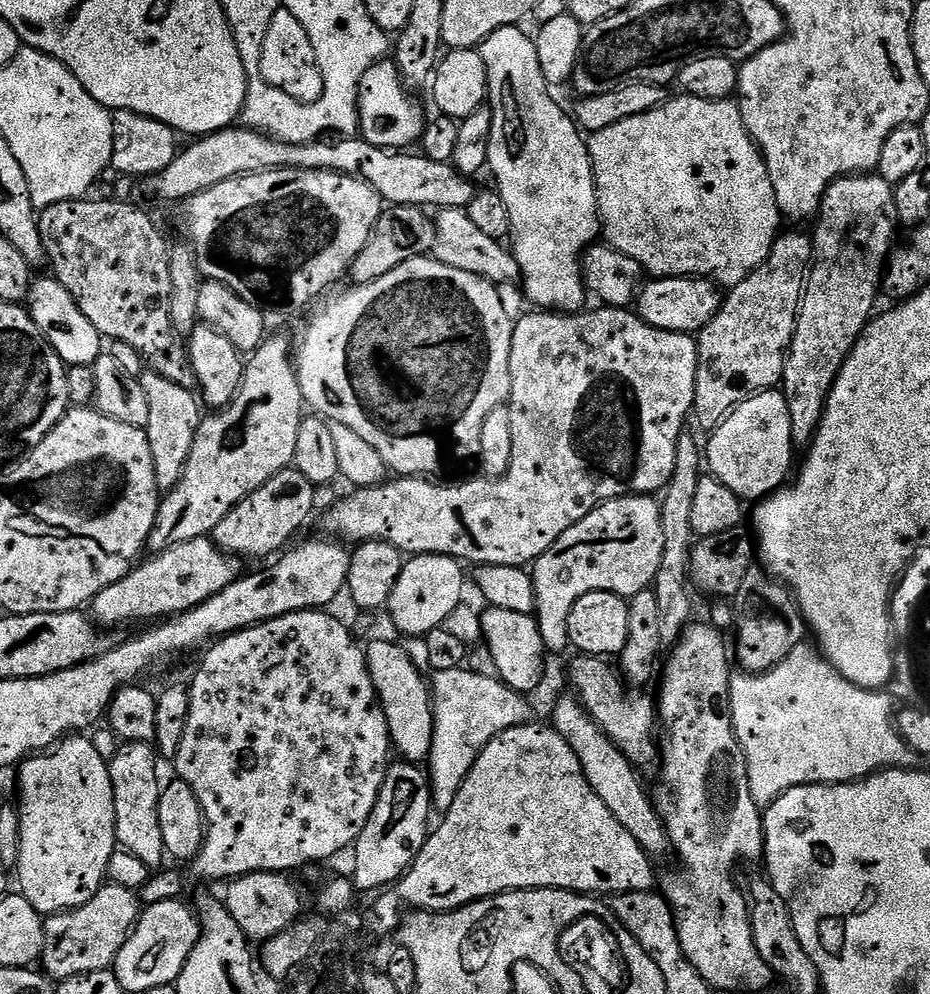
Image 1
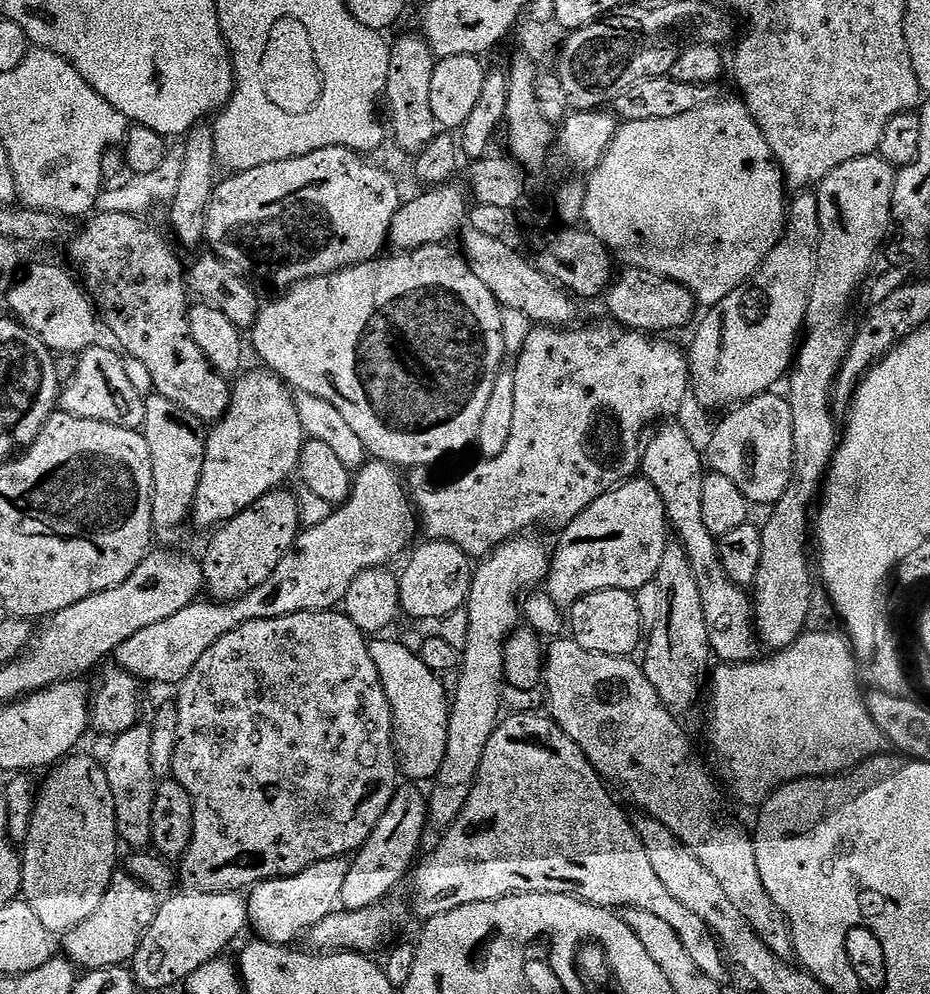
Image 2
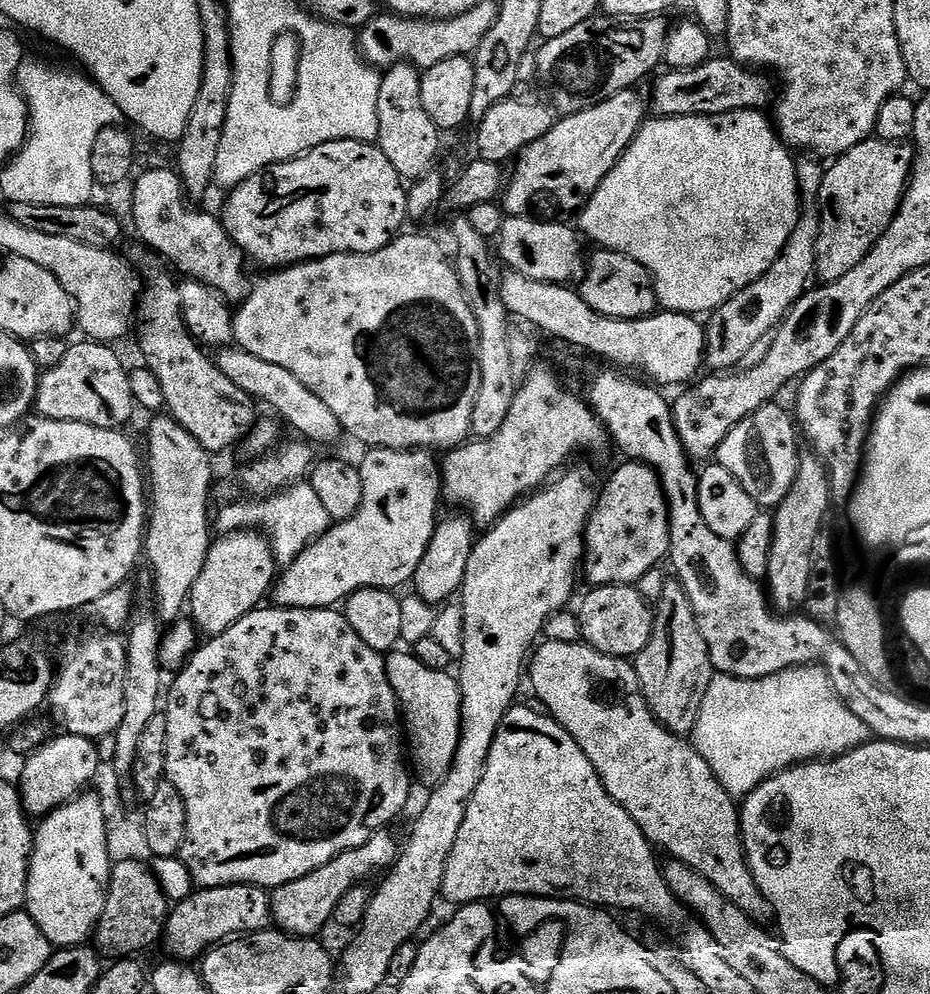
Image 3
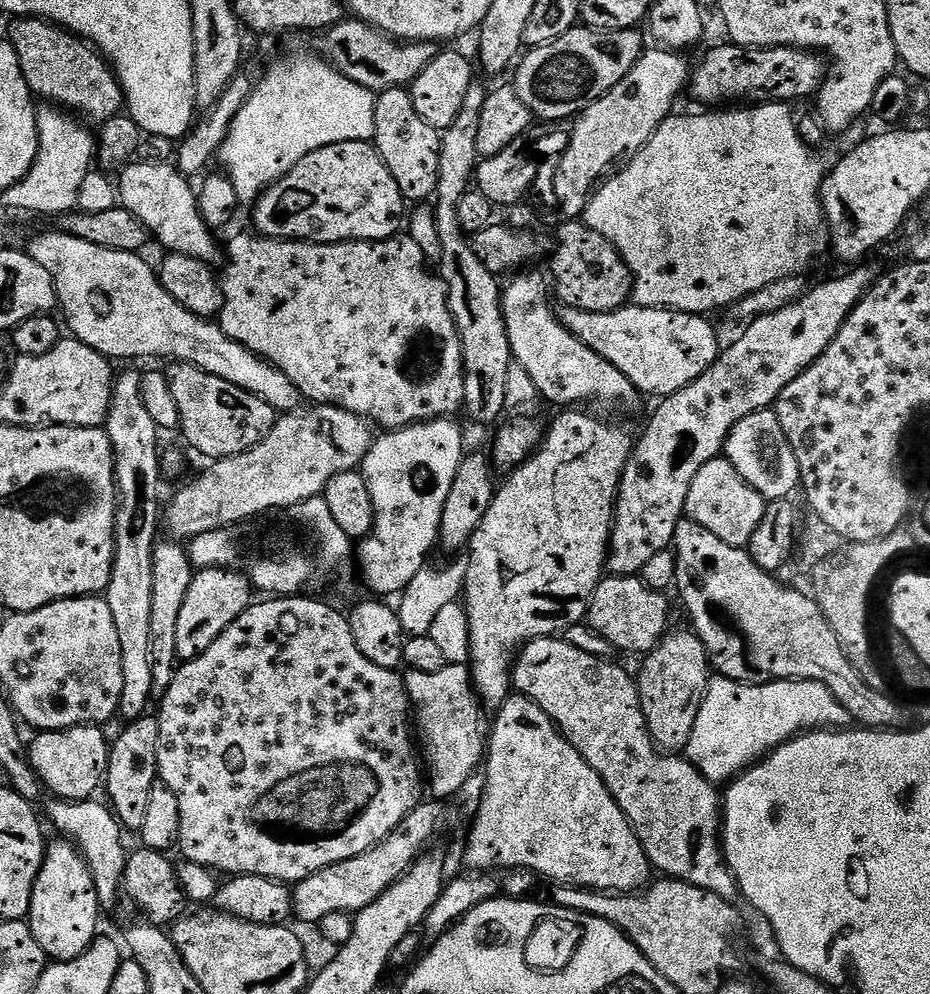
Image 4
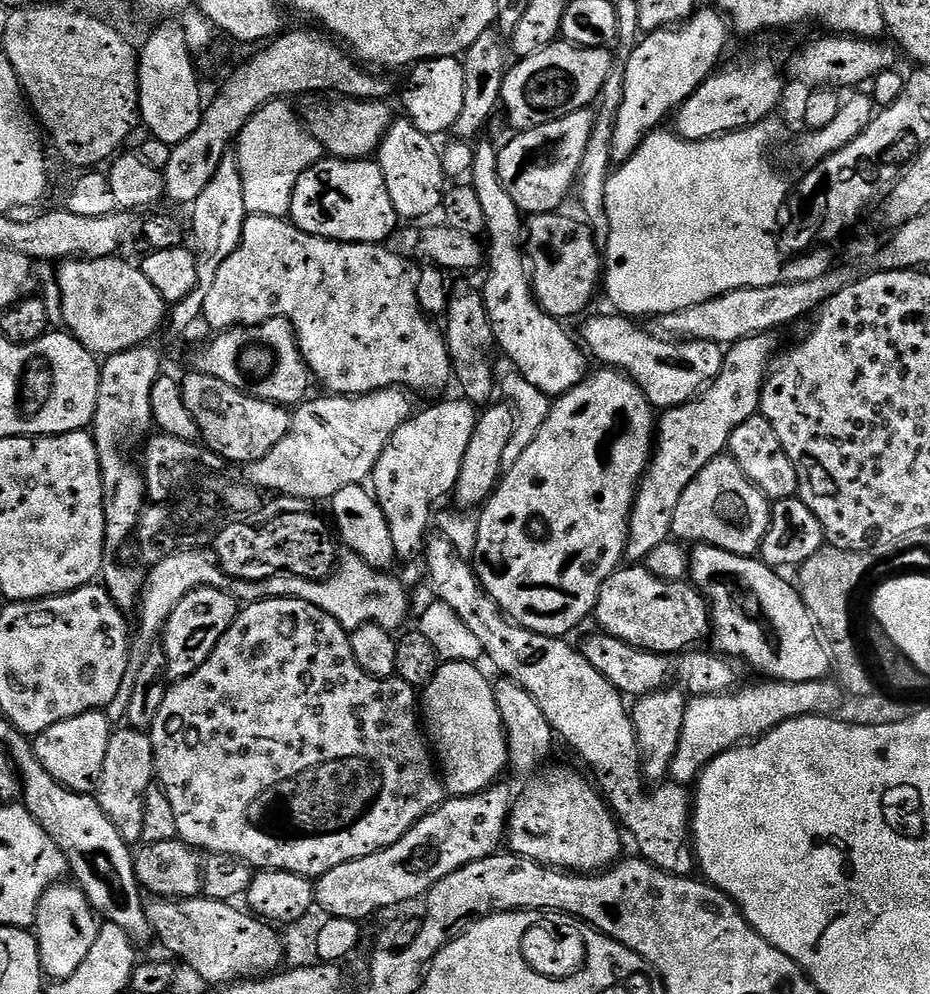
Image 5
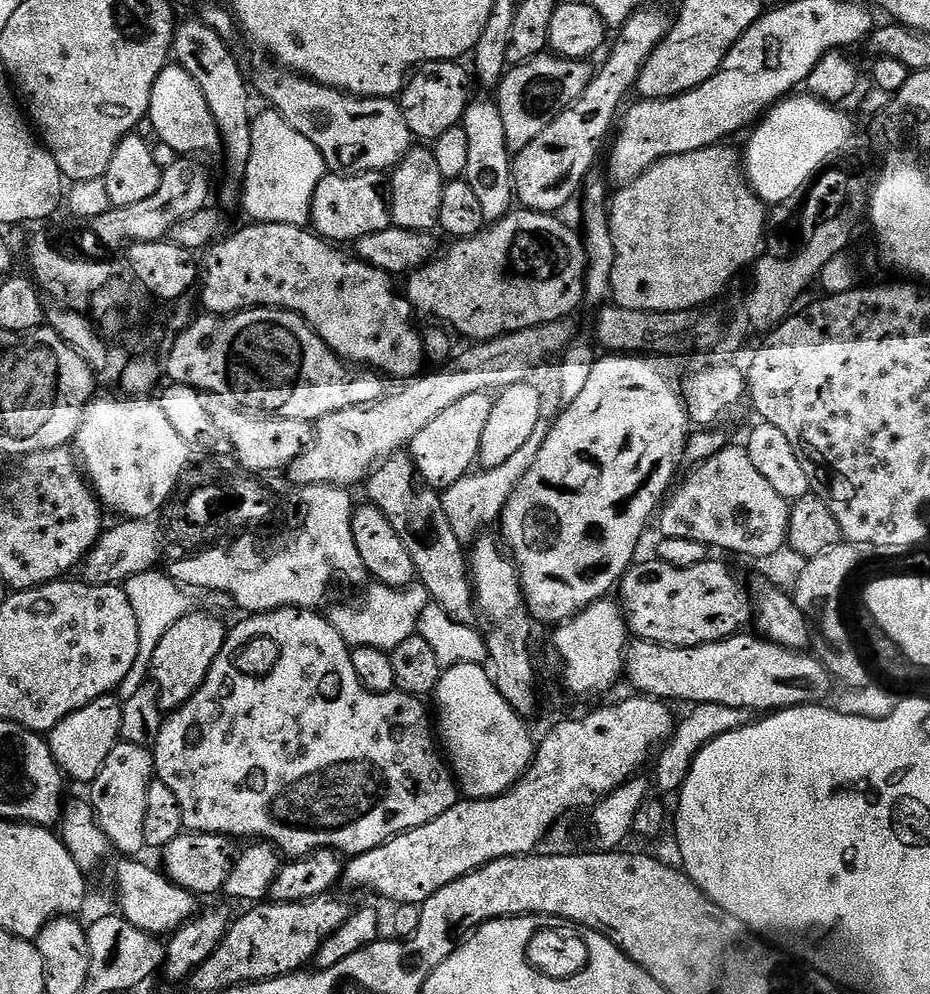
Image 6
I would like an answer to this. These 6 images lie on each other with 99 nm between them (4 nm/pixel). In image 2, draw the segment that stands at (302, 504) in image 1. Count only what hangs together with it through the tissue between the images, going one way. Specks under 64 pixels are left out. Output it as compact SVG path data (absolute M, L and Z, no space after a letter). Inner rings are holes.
M277 490L258 498L254 506L242 510L233 520L227 520L211 533L212 541L202 555L204 565L204 586L209 596L216 602L237 600L254 586L262 586L270 574L286 558L292 543L302 531L300 506L295 495L288 490Z

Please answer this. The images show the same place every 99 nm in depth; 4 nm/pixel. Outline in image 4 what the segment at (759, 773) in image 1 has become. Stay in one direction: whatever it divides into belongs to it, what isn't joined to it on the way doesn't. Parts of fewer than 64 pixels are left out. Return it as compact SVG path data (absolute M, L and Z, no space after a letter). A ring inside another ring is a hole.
M717 675L709 679L693 732L689 736L686 759L701 772L711 784L727 785L741 772L764 759L768 753L794 736L809 730L824 730L829 726L840 726L846 720L846 713L830 690L822 682L813 680L771 680L769 684L740 684L737 680L728 680Z

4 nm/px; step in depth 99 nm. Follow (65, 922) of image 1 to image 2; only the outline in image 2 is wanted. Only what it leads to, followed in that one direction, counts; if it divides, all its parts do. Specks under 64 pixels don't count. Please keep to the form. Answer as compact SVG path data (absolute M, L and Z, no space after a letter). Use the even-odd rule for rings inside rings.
M128 871L113 872L112 884L102 898L102 906L98 906L98 910L94 910L94 914L90 914L86 922L74 926L74 930L63 933L63 955L80 970L127 965L138 950L146 930L154 926L154 918L160 905L161 901L156 893L139 884Z

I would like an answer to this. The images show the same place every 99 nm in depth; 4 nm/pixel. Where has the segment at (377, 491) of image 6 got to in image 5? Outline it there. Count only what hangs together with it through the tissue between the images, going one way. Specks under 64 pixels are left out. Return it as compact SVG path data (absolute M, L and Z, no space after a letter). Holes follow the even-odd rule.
M441 534L433 535L431 539L427 541L426 547L423 549L422 557L424 556L425 562L428 563L428 580L432 583L433 590L436 591L436 594L434 594L435 599L446 602L446 606L450 606L450 610L454 610L454 614L458 614L458 618L462 618L462 622L466 622L466 626L470 626L470 630L484 644L487 659L492 659L493 662L496 663L497 670L504 672L500 674L507 674L513 681L515 681L515 683L521 684L521 686L534 697L538 702L538 706L542 710L542 714L546 714L546 718L550 722L553 733L555 733L559 739L561 736L561 738L564 739L565 742L568 743L569 746L572 747L590 767L592 767L592 772L596 775L597 781L595 780L595 783L598 785L599 791L602 793L605 801L610 805L617 821L619 821L619 823L626 829L627 835L628 832L632 835L632 840L636 843L637 850L640 851L637 853L639 853L643 859L647 860L649 864L662 869L663 872L675 872L681 876L692 876L694 872L694 849L692 847L693 797L690 795L687 787L681 786L675 782L664 782L659 786L653 787L651 790L646 787L641 773L638 738L636 737L635 726L630 715L629 705L624 705L624 703L626 703L625 697L609 682L609 680L602 678L602 674L598 674L598 670L594 670L594 666L590 666L590 662L586 662L586 658L580 653L579 647L572 645L571 648L571 646L567 644L569 642L567 639L559 636L544 636L540 632L531 632L530 630L520 627L518 624L509 622L504 613L501 612L500 607L494 602L494 598L490 598L490 594L487 590L480 585L480 580L477 578L471 563L469 563L465 557L463 560L463 558L456 552L459 552L457 545L452 544Z

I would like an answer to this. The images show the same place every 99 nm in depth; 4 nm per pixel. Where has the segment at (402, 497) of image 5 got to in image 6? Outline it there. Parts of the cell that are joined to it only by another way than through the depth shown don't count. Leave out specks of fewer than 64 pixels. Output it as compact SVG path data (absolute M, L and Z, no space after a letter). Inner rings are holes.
M487 391L466 394L452 406L446 406L446 410L442 410L414 437L410 455L419 479L425 485L445 489L473 471L480 454L482 429L490 418L492 402L493 397Z

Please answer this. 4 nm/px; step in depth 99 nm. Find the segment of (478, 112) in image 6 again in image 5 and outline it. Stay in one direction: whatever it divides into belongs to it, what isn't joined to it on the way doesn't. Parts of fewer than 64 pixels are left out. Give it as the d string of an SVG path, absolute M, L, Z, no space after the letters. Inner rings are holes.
M479 144L473 147L470 183L474 194L478 194L482 214L486 214L484 232L492 239L492 245L486 248L486 264L492 269L482 287L492 339L495 347L512 359L511 367L524 376L526 382L549 398L559 398L584 381L589 371L584 361L586 352L579 343L576 345L572 341L571 334L564 329L567 327L556 317L546 314L536 301L536 293L532 291L532 269L526 259L526 226L522 213L514 206L514 198L510 198L506 186L502 186L502 178L498 178L497 145Z

